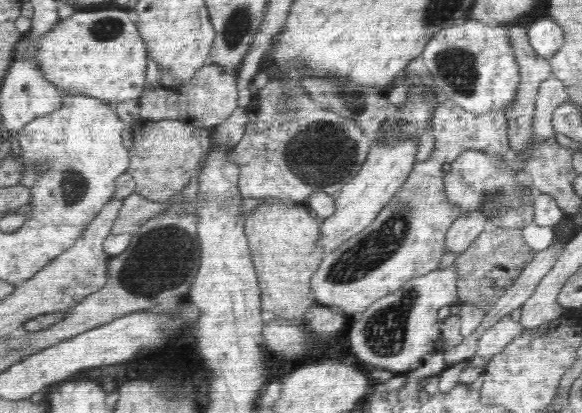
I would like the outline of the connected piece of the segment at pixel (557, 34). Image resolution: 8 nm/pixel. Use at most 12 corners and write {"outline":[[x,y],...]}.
{"outline":[[550,16],[527,27],[532,48],[551,58],[563,45],[563,28]]}

